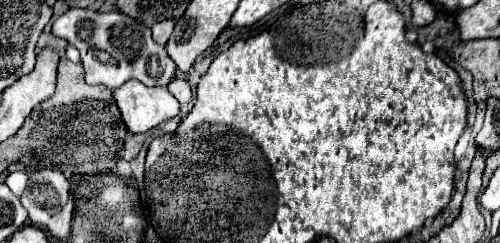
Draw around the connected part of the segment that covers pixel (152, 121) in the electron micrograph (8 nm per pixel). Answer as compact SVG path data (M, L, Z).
M137 80L115 88L113 98L131 134L143 134L179 114L179 102L167 88L149 88Z

